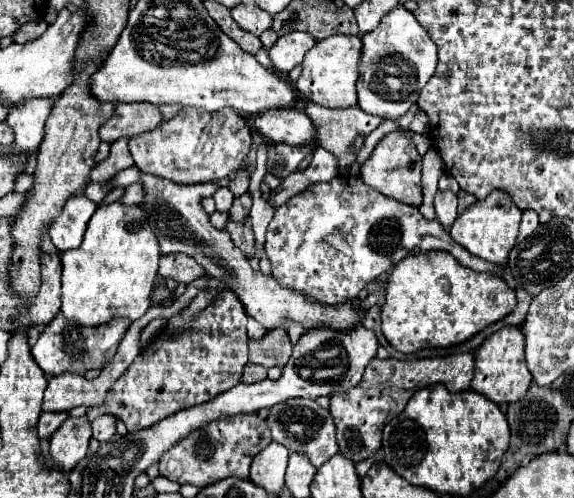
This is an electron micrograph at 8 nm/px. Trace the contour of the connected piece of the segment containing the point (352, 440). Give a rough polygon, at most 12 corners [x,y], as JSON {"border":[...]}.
{"border":[[474,355],[372,359],[330,397],[338,451],[380,449],[384,425],[424,387],[470,389]]}

